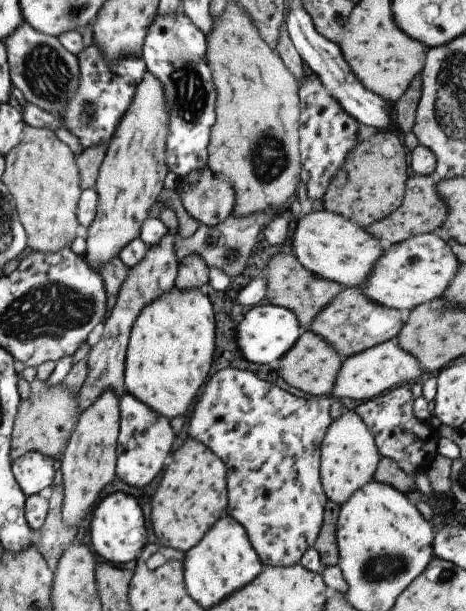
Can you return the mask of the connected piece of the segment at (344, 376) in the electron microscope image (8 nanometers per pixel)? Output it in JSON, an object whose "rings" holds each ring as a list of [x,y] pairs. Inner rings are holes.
{"rings":[[[395,339],[385,340],[369,349],[364,349],[362,352],[355,353],[355,355],[350,355],[343,359],[335,376],[335,381],[332,383],[329,397],[337,401],[340,401],[340,399],[349,399],[349,401],[360,401],[360,403],[373,400],[374,397],[382,396],[385,392],[389,392],[390,389],[397,388],[398,385],[407,384],[411,386],[412,384],[407,383],[407,381],[411,381],[411,379],[416,380],[422,370],[423,368],[417,359],[401,349],[396,344]]]}

